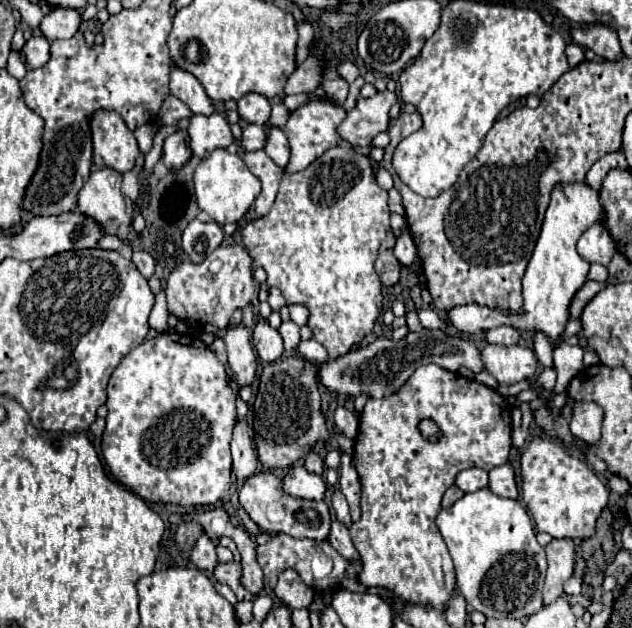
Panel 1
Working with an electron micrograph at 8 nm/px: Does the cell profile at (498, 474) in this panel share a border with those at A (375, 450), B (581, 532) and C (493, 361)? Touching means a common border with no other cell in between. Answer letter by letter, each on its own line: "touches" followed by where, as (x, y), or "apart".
A: touches (497, 466)
B: touches (518, 483)
C: apart

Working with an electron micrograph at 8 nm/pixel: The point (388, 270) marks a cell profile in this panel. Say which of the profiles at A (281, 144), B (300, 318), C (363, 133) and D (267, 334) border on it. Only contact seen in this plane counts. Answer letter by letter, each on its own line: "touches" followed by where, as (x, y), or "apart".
A: apart
B: apart
C: apart
D: apart

